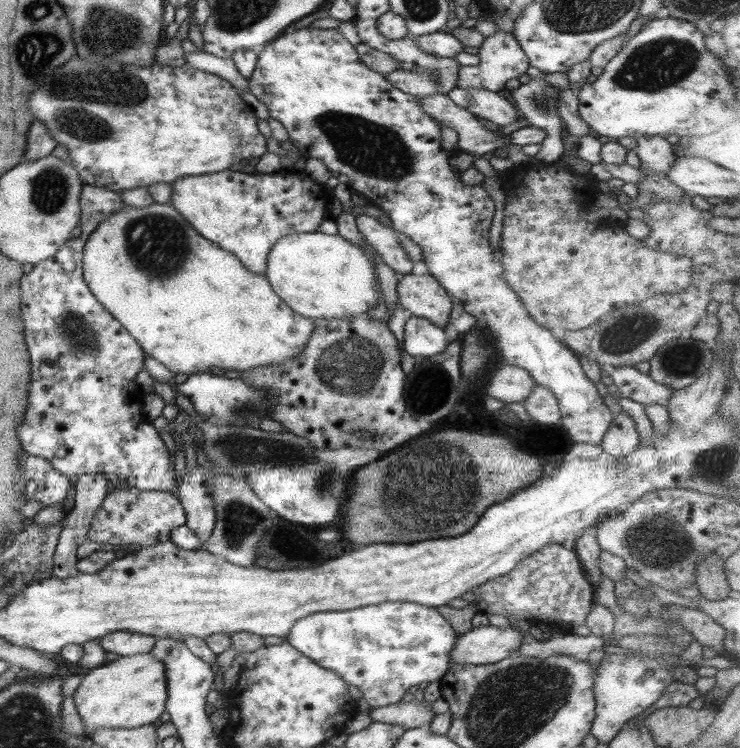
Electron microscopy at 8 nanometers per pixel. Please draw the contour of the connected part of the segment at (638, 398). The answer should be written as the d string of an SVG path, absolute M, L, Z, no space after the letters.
M618 366L609 368L606 382L617 387L617 395L629 398L639 404L666 405L673 392L667 387L659 385L647 373L641 373L632 366Z

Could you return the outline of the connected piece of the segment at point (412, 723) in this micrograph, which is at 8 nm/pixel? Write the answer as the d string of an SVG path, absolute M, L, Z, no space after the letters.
M408 701L405 703L393 703L376 709L369 708L368 714L371 721L380 724L401 725L405 730L423 727L431 720L431 703Z

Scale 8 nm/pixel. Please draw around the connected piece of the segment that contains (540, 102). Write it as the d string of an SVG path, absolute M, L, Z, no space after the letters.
M531 78L525 84L509 90L515 109L527 121L528 125L545 131L545 140L534 158L551 164L562 156L563 122L557 115L558 90L549 86L542 78Z

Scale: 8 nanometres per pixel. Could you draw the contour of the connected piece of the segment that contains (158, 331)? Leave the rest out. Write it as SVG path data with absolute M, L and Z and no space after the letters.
M153 203L143 208L133 208L124 205L117 213L112 214L103 222L97 225L95 231L91 232L88 240L85 242L82 257L82 279L91 291L91 294L97 299L97 302L119 324L129 333L129 336L142 348L147 356L154 358L163 364L169 372L173 374L197 374L198 372L227 372L227 370L237 370L237 372L248 372L258 366L269 366L270 364L279 364L288 358L295 358L303 347L307 344L309 337L314 329L312 318L305 318L295 311L292 311L274 292L268 280L259 273L247 270L243 263L235 258L230 252L221 250L215 243L208 242L193 230L186 220L168 203Z

